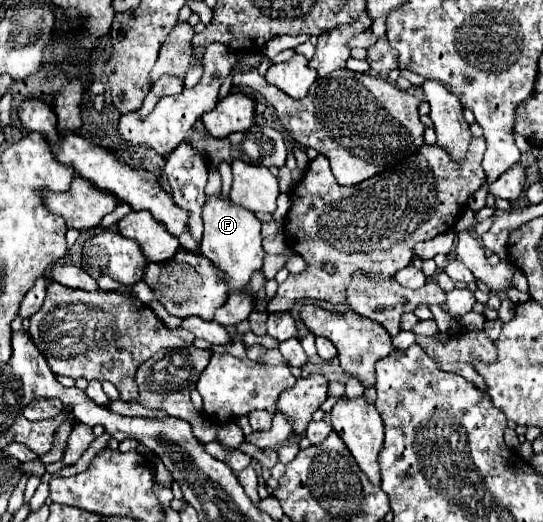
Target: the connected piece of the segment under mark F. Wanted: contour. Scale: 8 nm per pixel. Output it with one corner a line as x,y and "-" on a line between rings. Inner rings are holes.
223,193
209,197
203,207
203,239
201,253
225,273
225,281
229,285
229,293
243,289
249,283
253,271
261,269
265,251
261,247
261,221
245,207
239,207
231,199
225,199

